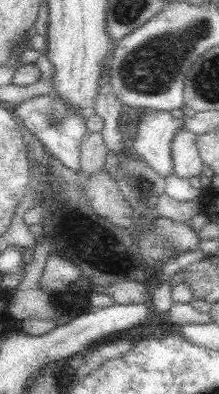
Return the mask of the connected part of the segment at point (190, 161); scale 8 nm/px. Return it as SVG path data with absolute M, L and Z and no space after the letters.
M180 129L170 144L172 149L172 172L182 178L199 177L202 173L203 160L195 145L196 135Z

